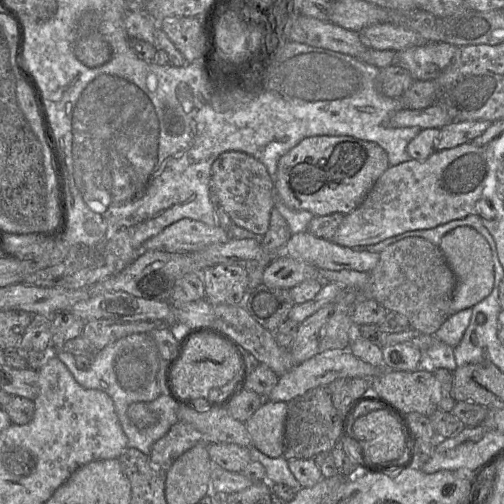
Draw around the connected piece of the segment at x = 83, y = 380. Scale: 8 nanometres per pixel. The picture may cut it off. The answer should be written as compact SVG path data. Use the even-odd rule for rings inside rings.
M150 333L131 334L108 344L96 353L94 361L86 369L76 366L74 354L71 352L58 352L56 356L82 387L103 391L111 397L122 430L128 439L128 447L149 455L153 444L178 422L178 406L168 394L164 384L165 361L161 358ZM135 402L148 403L148 408L158 415L159 421L156 425L147 429L138 429L130 421L127 410Z

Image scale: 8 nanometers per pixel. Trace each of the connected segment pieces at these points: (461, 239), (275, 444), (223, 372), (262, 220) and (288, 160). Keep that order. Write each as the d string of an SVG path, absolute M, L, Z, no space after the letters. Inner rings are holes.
M457 227L445 234L439 248L456 277L456 287L451 302L451 314L472 308L486 298L494 283L493 260L484 237L471 227Z
M265 400L245 423L252 445L270 458L283 456L287 403Z
M205 331L194 335L186 343L181 358L173 365L171 379L175 392L183 398L209 394L213 389L229 383L240 370L239 354L216 334Z
M240 151L220 154L212 165L213 190L233 224L263 237L269 229L274 209L274 182L266 166L253 156Z
M311 136L303 139L280 158L276 173L276 193L286 206L294 210L309 211L315 216L333 213L346 215L362 203L389 166L386 151L376 142L352 136Z

